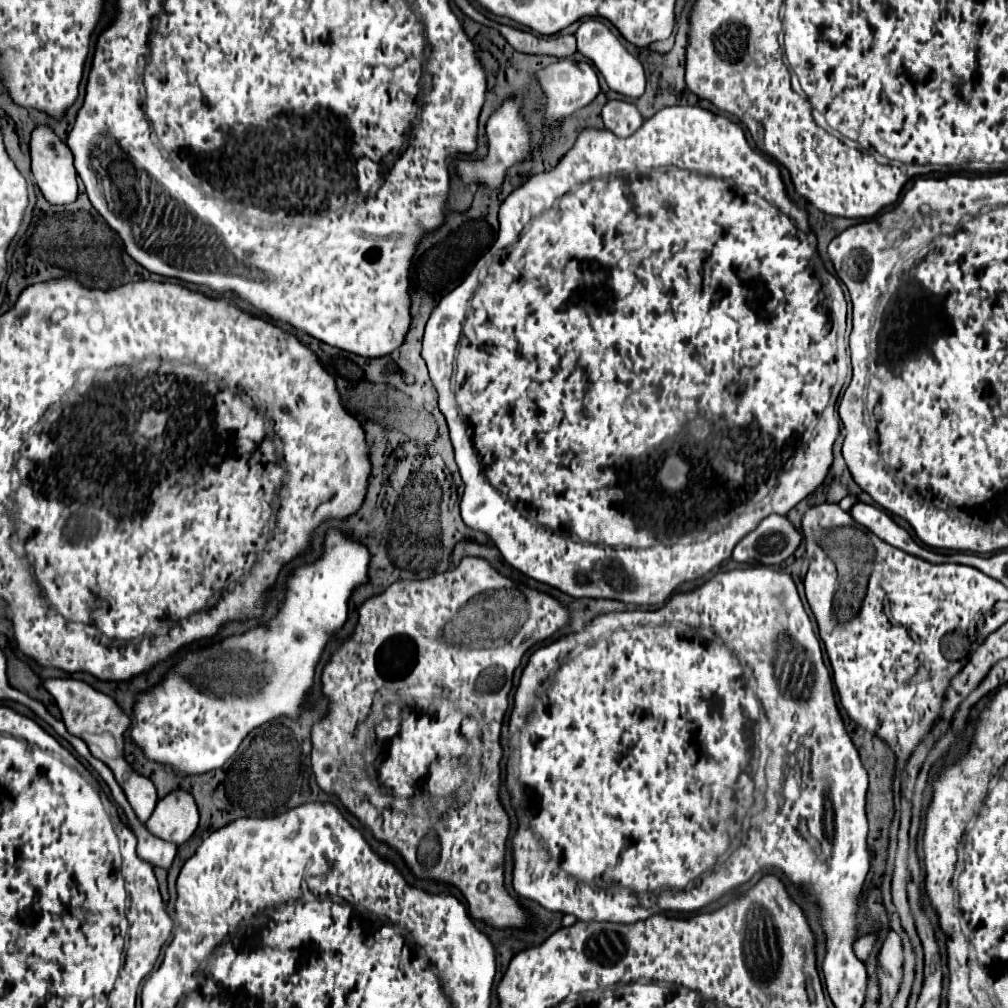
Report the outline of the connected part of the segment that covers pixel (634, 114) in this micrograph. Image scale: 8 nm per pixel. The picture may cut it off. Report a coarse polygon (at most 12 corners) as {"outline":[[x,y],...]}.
{"outline":[[608,100],[604,126],[618,138],[632,136],[644,124],[638,108]]}

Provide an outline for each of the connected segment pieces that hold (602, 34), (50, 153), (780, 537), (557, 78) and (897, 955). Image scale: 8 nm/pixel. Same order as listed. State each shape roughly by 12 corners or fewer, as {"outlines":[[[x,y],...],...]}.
{"outlines":[[[600,20],[580,24],[578,52],[614,92],[640,98],[640,60]],[[50,126],[30,138],[32,174],[50,204],[78,196],[70,148]],[[772,514],[734,548],[744,564],[782,564],[802,542]],[[558,60],[538,72],[544,118],[564,118],[600,92],[588,62]],[[890,932],[878,956],[878,978],[892,1000],[902,974],[902,940]]]}

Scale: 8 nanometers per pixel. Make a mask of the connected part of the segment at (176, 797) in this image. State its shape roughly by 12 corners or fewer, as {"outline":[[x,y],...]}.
{"outline":[[182,788],[158,800],[146,826],[184,844],[198,828],[198,808]]}

